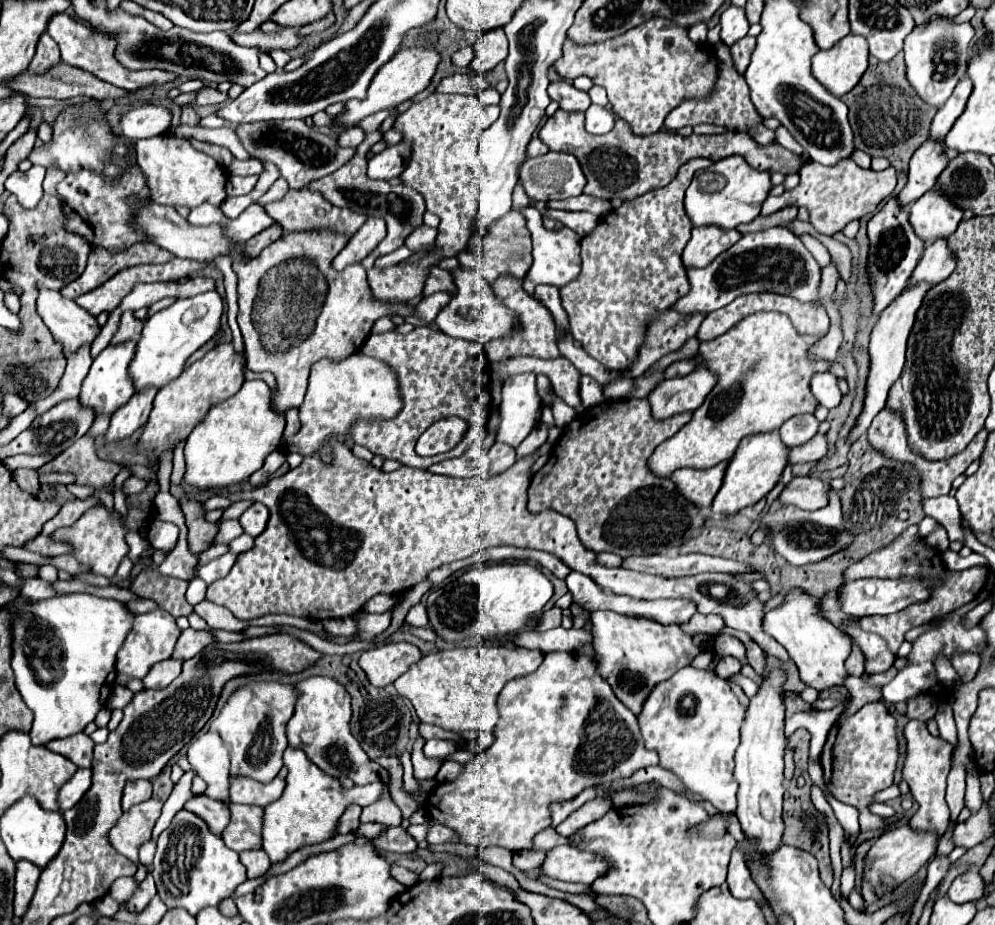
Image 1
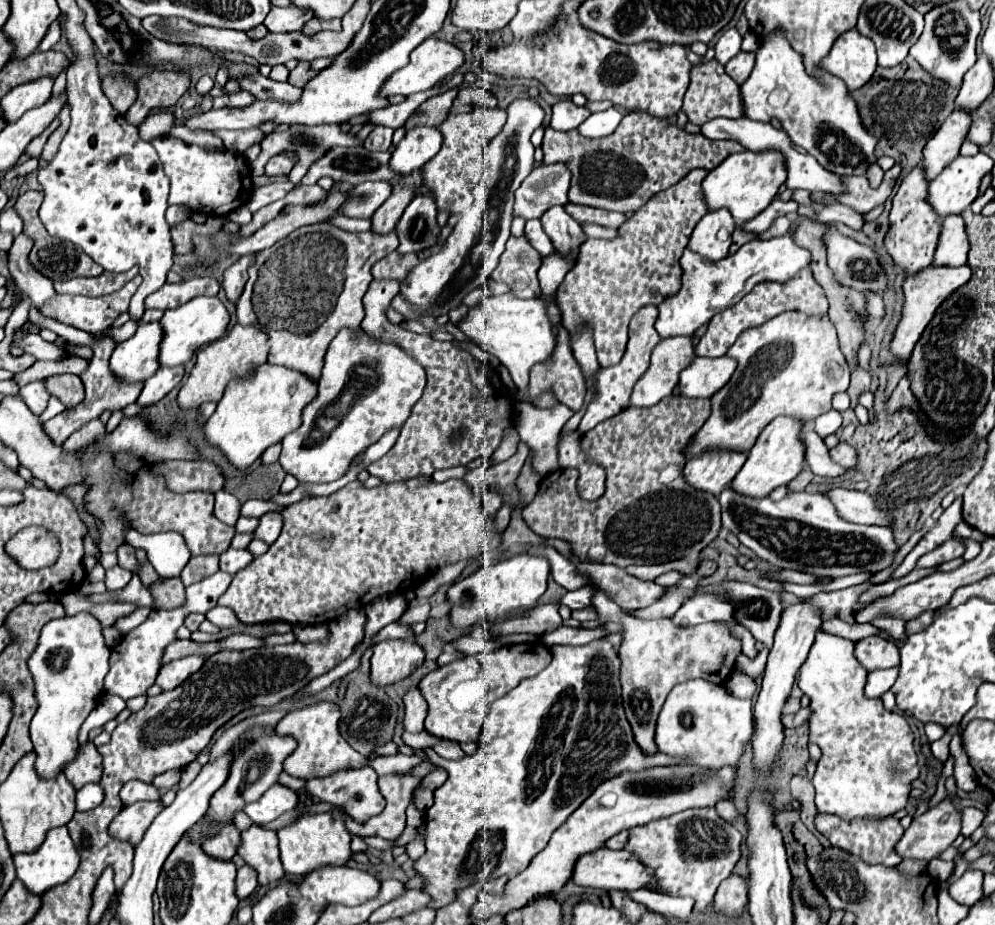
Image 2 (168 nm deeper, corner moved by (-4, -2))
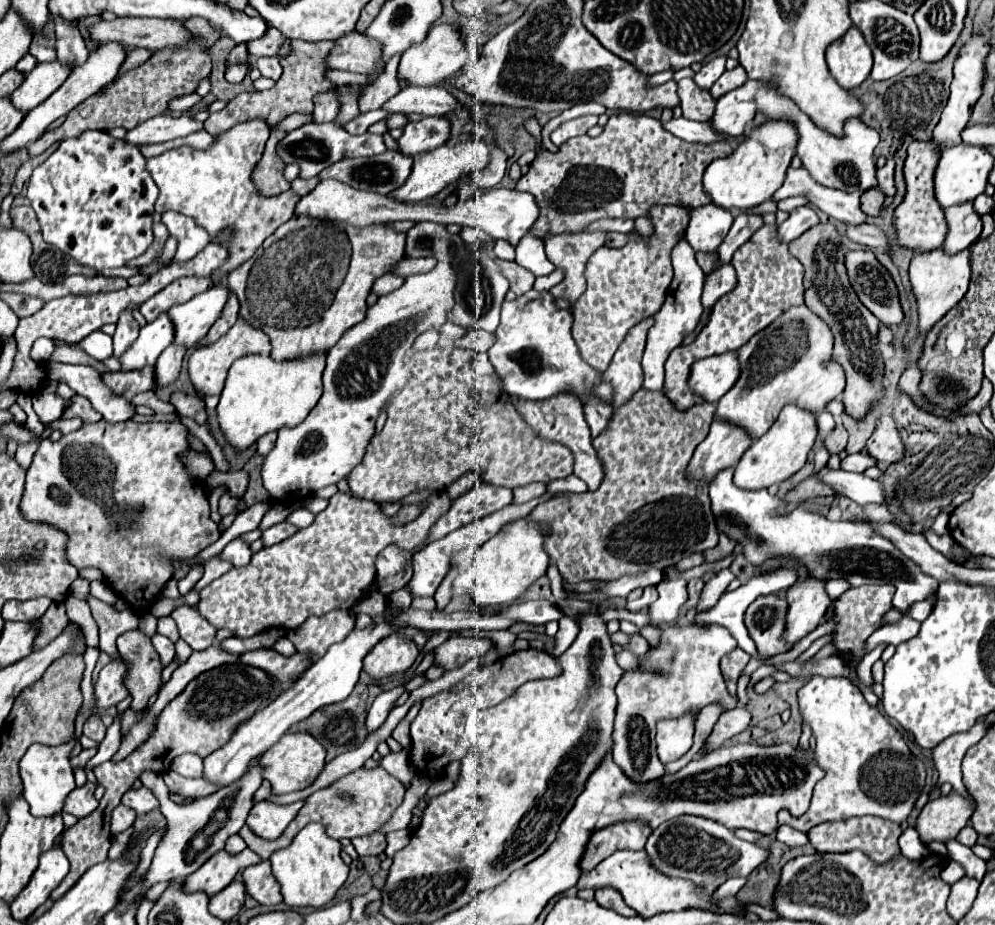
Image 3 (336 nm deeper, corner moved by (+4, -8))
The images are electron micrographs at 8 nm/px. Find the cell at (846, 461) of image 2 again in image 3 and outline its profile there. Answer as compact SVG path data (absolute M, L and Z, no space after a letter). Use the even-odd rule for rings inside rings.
M862 453L848 455L846 459L842 459L842 469L844 469L844 471L864 473L868 467L874 467L874 465L878 465L878 459L874 459L874 457L870 457L870 455L862 455Z

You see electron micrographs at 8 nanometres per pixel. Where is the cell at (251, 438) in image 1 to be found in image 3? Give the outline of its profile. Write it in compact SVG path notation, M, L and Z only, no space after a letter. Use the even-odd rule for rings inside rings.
M312 353L288 361L274 361L268 355L246 355L234 361L216 409L228 443L246 449L264 433L278 431L284 425L294 427L304 421L322 395L324 359L326 353Z

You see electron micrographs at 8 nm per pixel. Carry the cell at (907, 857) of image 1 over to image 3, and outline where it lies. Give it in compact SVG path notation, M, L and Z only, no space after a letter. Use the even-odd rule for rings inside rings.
M956 791L930 799L916 821L916 831L922 843L948 841L964 829L972 817L974 805L970 799L958 795Z

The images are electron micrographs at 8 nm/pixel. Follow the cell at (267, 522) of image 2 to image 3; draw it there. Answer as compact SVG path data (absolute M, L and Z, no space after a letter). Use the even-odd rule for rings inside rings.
M278 523L278 525L274 525L274 527L270 527L270 529L266 529L262 533L262 541L264 541L264 545L270 547L270 545L276 545L276 543L286 541L296 531L298 531L298 527L294 527L292 523Z

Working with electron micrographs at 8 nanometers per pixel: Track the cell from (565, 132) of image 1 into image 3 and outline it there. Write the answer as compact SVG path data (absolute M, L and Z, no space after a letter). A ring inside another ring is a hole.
M616 113L606 123L604 131L598 137L580 135L558 149L558 153L550 153L548 149L540 151L536 159L530 163L528 173L516 183L518 191L534 195L540 215L534 221L530 233L538 239L560 233L582 233L594 221L608 217L624 217L638 219L648 217L654 205L682 205L682 207L700 207L710 203L710 197L702 187L704 169L718 157L728 157L734 151L730 141L716 141L710 145L702 143L686 143L672 133L662 129L660 121L638 115L638 113Z

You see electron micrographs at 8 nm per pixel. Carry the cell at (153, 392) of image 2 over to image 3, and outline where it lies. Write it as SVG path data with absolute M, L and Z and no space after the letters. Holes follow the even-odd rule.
M172 343L172 345L158 357L158 363L156 363L156 387L168 385L168 383L172 383L172 381L178 377L184 353L186 353L186 347L184 347L184 345Z

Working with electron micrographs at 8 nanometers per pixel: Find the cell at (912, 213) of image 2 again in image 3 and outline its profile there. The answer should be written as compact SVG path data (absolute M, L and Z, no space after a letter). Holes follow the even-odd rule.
M932 139L914 141L908 147L908 157L904 163L904 177L906 177L908 193L906 193L906 199L902 201L902 205L894 211L894 225L896 225L900 245L910 247L914 251L930 251L930 249L942 247L944 237L948 233L944 211L934 197L934 171L936 171L940 153L942 153L942 149Z

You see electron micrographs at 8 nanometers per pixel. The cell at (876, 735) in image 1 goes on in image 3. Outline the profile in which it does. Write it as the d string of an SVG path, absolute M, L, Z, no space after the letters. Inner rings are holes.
M812 677L800 691L798 691L800 711L804 721L810 723L812 733L816 737L816 761L826 771L824 779L818 781L814 787L814 797L810 809L798 818L789 818L786 810L778 813L780 824L792 825L798 831L810 831L814 825L826 821L840 821L854 815L874 815L882 819L890 819L894 823L904 823L914 809L916 799L920 797L922 789L926 787L926 767L924 763L914 757L904 743L900 731L888 723L888 719L872 705L866 703L860 689L846 677Z

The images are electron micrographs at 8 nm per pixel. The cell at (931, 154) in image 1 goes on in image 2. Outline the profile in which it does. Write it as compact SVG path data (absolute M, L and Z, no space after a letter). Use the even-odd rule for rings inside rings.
M952 111L950 117L942 123L936 135L926 143L922 151L922 167L926 169L926 181L936 179L950 161L958 157L962 135L966 135L966 127L970 127L970 115L964 111Z

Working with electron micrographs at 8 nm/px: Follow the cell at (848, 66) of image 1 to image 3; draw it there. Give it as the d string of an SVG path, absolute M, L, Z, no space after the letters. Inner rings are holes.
M850 27L844 37L826 49L826 63L844 89L858 87L870 75L872 51L858 27Z

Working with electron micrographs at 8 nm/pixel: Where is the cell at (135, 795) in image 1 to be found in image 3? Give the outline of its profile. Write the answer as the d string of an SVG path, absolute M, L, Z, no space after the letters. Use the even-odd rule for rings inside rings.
M140 787L140 789L134 789L134 791L128 791L124 793L122 797L122 803L130 809L134 809L138 815L144 815L152 809L158 807L158 799L154 797L154 793L146 787Z

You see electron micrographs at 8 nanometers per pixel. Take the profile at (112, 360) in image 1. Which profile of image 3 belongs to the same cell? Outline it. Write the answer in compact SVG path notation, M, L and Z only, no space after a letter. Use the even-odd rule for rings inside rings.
M164 311L152 323L146 323L140 329L140 335L134 341L134 345L120 357L120 363L122 363L124 371L132 371L132 369L142 369L146 365L154 365L158 355L172 341L174 341L174 325L172 325L168 313Z

